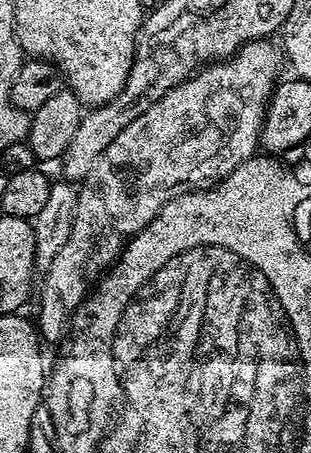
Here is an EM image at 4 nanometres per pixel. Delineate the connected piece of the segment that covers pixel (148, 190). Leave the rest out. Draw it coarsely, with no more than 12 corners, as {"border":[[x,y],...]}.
{"border":[[242,45],[115,135],[44,270],[70,320],[171,199],[258,152],[283,57]]}

